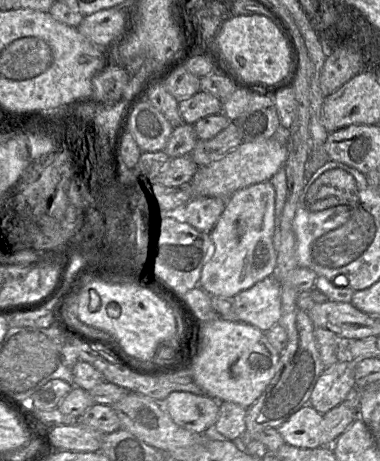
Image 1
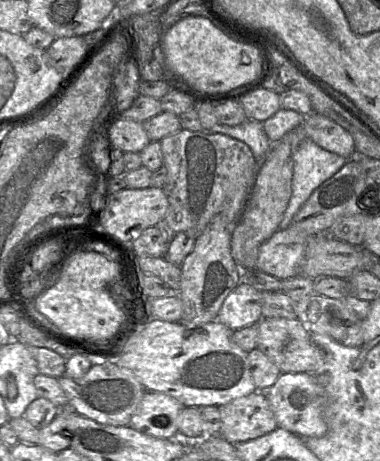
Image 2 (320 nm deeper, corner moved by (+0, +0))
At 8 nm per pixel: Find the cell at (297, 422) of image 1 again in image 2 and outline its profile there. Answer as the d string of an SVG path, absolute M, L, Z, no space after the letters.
M255 392L218 407L222 419L220 436L232 444L257 439L278 428L264 392Z

